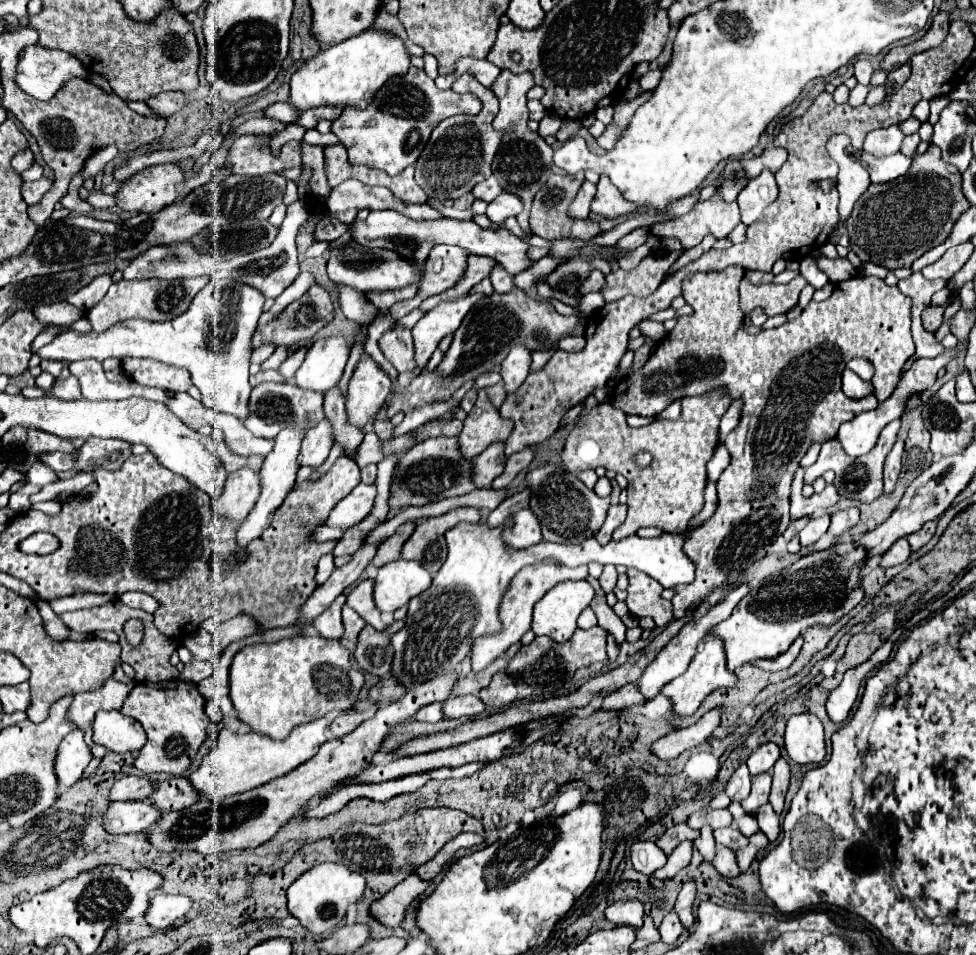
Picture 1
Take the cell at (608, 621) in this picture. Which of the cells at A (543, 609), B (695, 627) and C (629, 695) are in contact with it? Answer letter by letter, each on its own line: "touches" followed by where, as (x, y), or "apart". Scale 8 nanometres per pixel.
A: touches (594, 591)
B: apart
C: apart

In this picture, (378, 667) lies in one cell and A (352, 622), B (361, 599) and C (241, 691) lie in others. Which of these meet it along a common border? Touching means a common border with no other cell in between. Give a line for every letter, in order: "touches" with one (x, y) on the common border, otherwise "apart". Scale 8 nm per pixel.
A: touches (359, 634)
B: touches (375, 628)
C: touches (355, 664)

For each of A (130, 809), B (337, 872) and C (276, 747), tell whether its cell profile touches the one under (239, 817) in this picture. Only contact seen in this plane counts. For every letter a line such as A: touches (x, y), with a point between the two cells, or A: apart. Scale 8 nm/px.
A: touches (155, 822)
B: apart
C: touches (266, 781)

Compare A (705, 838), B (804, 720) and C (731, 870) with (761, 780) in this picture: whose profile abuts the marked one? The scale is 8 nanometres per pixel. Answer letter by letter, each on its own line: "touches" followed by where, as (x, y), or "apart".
A: apart
B: apart
C: apart

